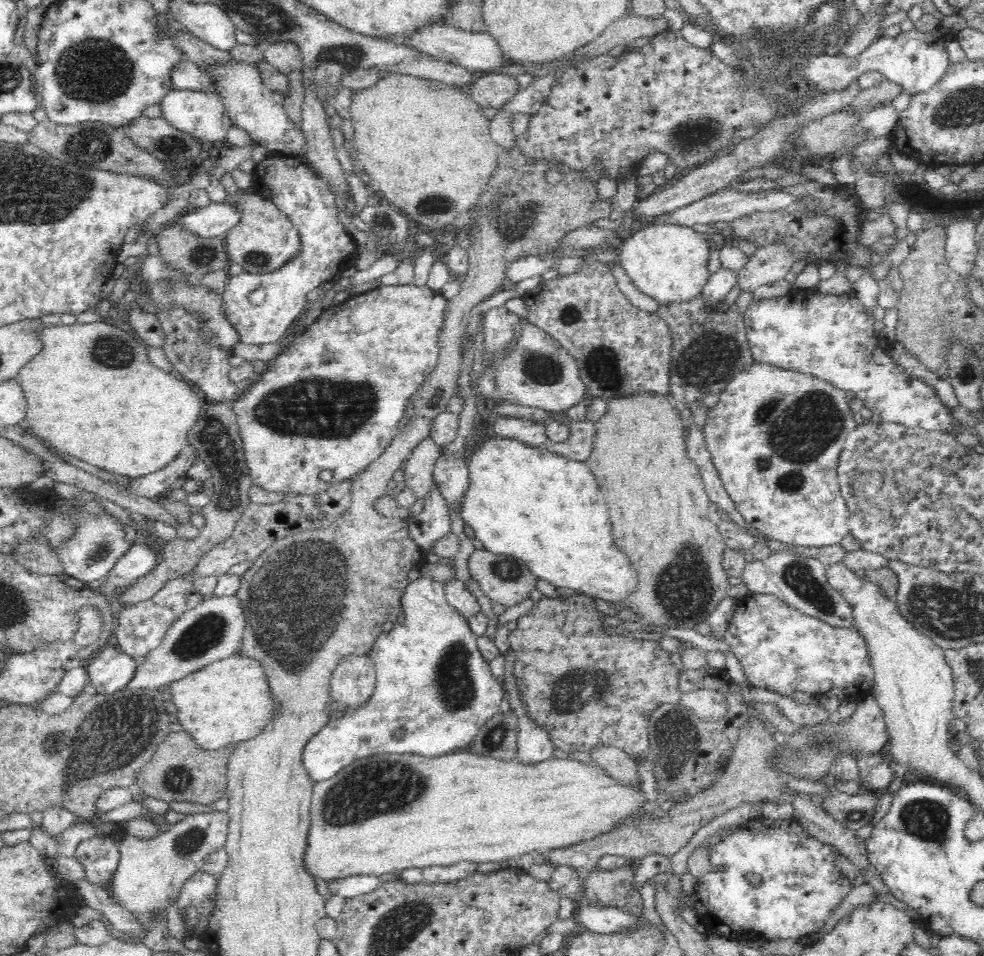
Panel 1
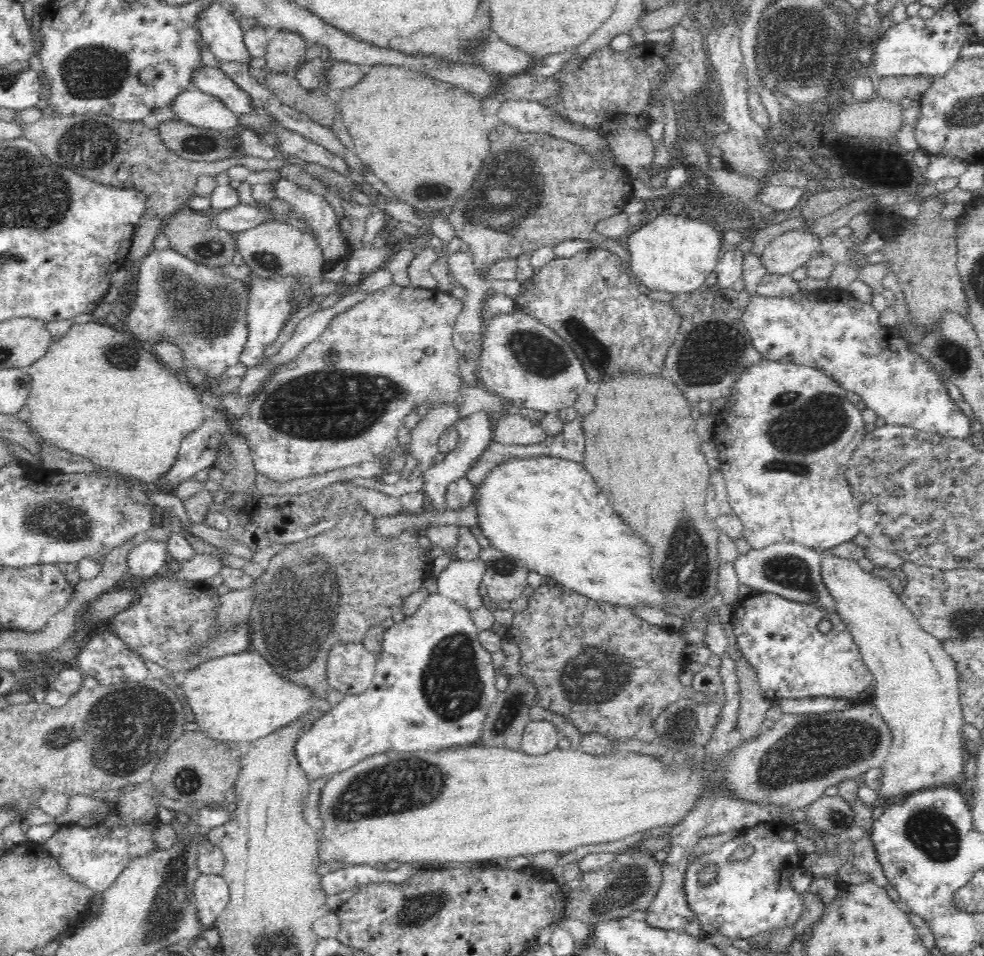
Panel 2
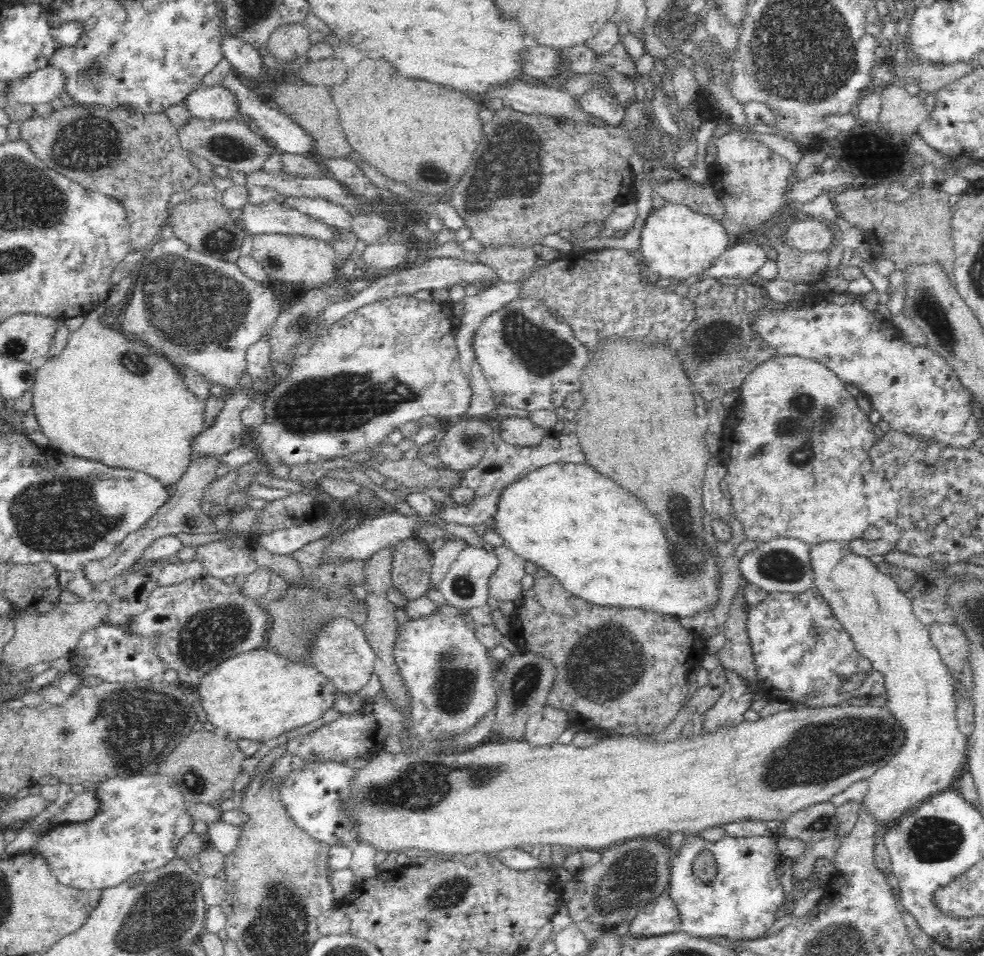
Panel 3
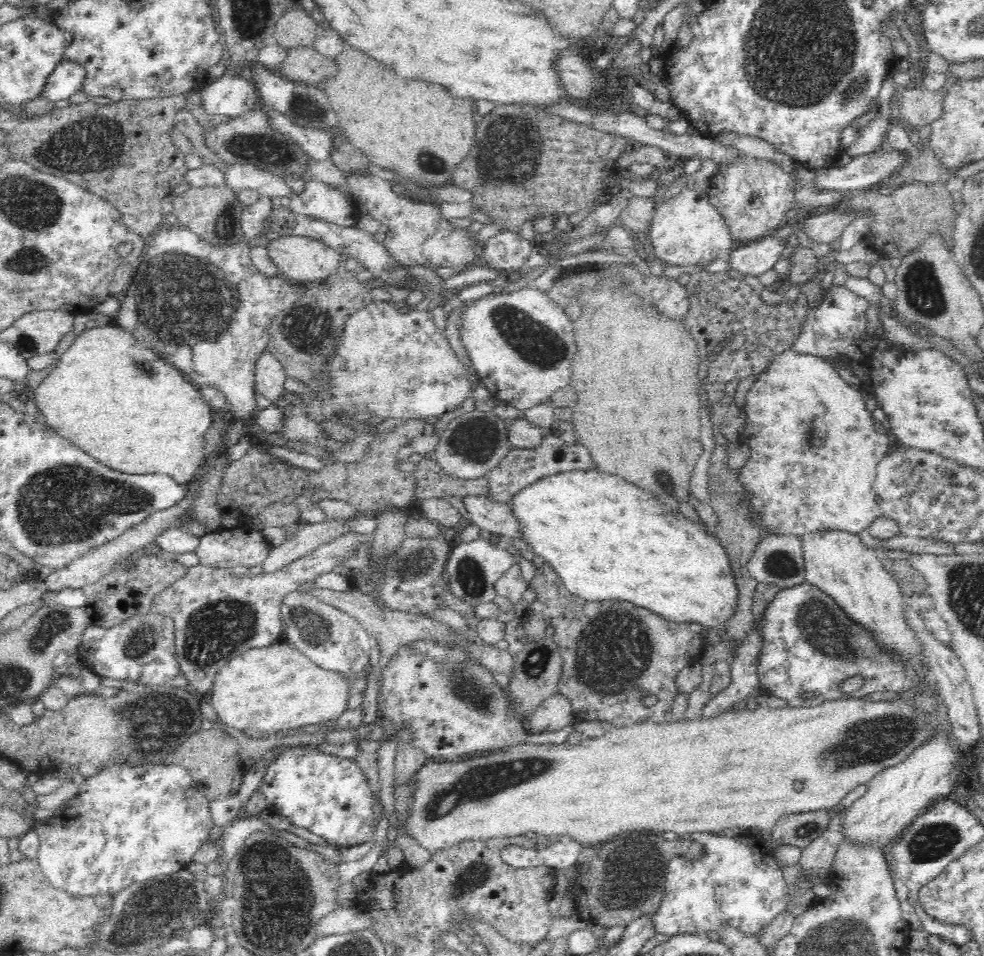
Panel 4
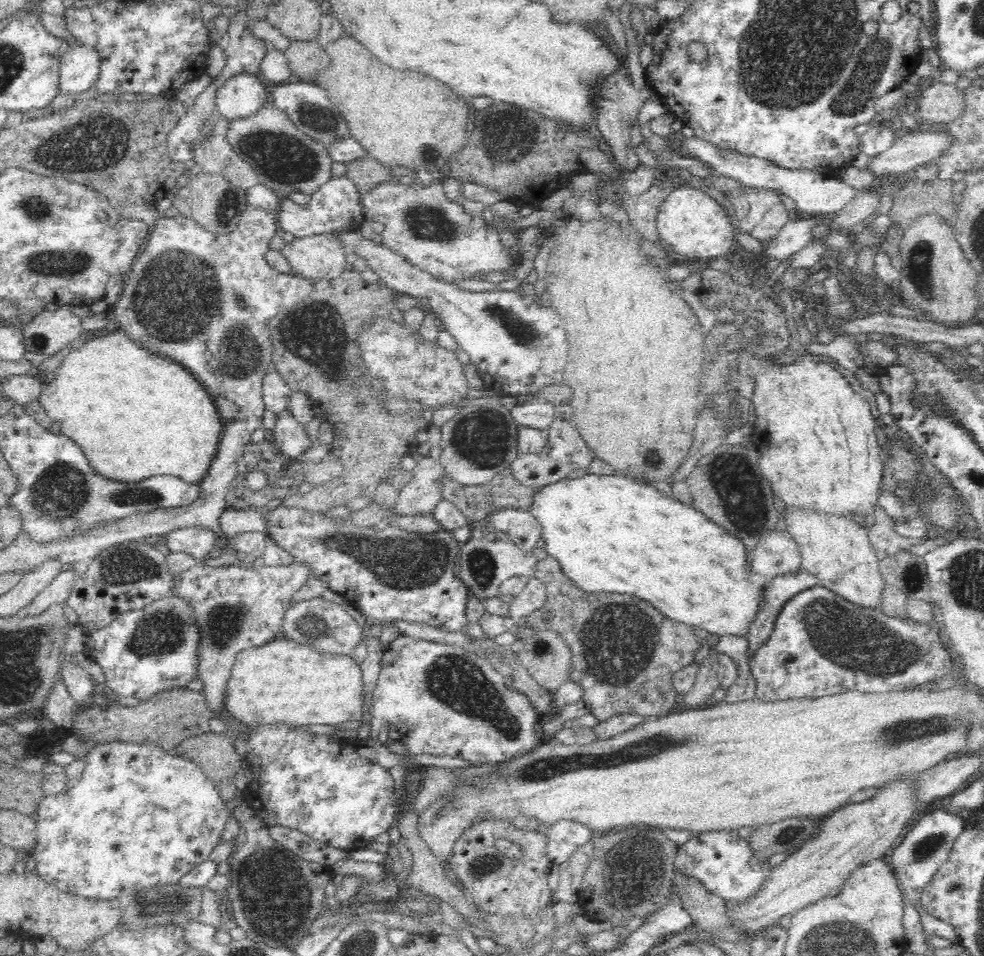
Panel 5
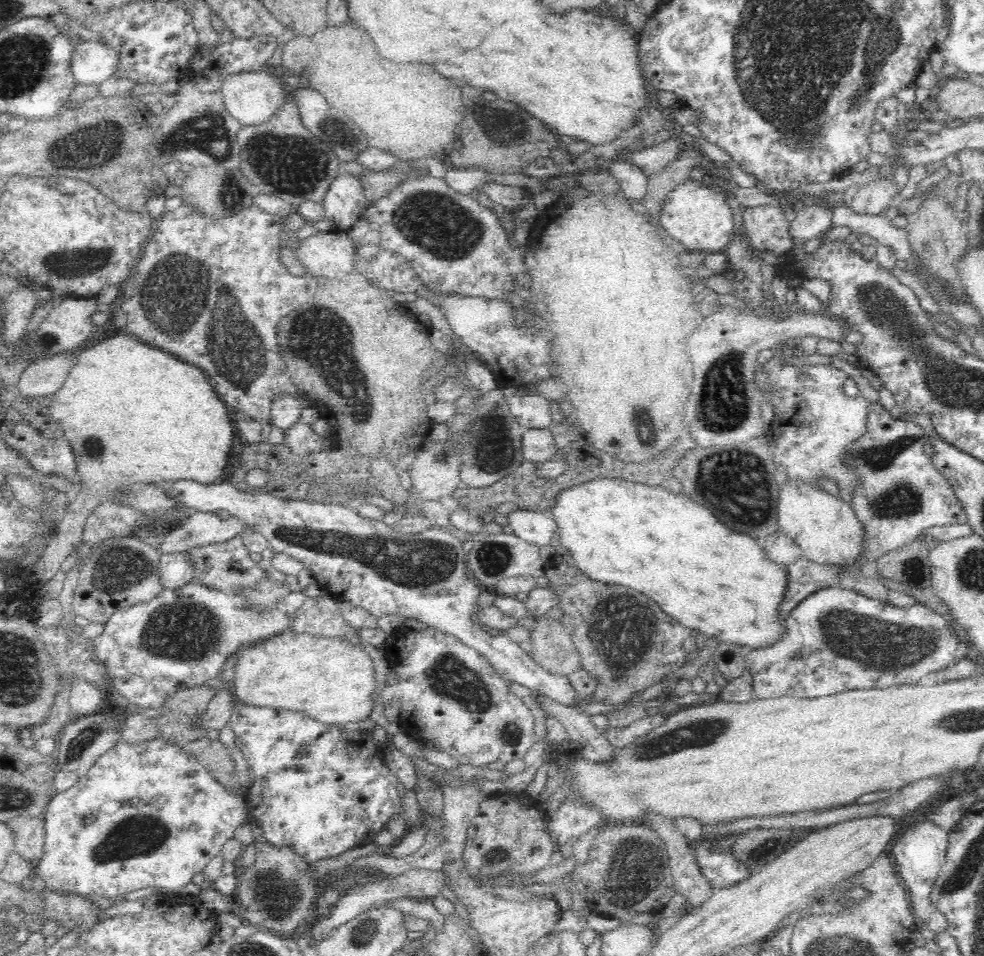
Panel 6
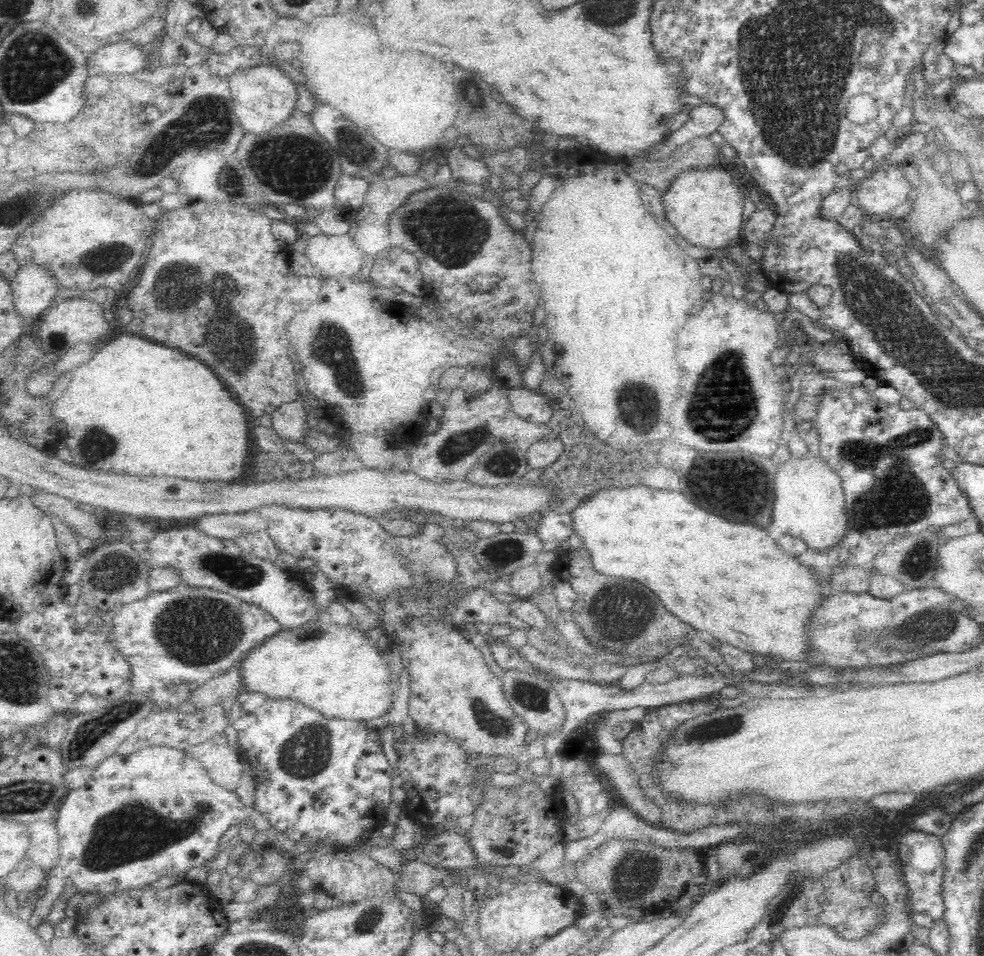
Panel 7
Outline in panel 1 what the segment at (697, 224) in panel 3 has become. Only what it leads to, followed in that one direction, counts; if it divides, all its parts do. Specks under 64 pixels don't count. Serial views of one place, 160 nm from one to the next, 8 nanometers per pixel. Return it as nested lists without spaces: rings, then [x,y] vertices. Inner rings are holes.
[[[654,224],[643,228],[617,246],[618,260],[631,281],[642,293],[659,303],[682,302],[702,295],[710,278],[710,249],[715,246],[694,227]]]

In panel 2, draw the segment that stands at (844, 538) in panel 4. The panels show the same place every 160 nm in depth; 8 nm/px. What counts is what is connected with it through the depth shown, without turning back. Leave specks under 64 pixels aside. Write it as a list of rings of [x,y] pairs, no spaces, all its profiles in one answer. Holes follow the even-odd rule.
[[[823,549],[820,553],[823,583],[833,598],[835,611],[858,646],[864,665],[875,677],[873,705],[885,719],[893,736],[890,752],[879,768],[882,786],[877,790],[876,802],[888,806],[922,790],[947,787],[948,784],[959,786],[968,756],[962,736],[966,723],[960,702],[958,672],[952,658],[944,651],[942,641],[922,628],[888,580],[866,572],[857,560],[839,557],[830,549]]]

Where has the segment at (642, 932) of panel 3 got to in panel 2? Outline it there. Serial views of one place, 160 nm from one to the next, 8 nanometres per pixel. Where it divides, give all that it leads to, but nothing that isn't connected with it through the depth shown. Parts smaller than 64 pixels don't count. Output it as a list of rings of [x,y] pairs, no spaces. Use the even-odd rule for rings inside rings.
[[[715,786],[712,793],[708,790],[705,798],[684,818],[684,822],[668,829],[671,845],[669,851],[666,852],[666,860],[663,864],[663,879],[659,891],[646,910],[646,918],[644,918],[646,924],[658,930],[676,930],[690,936],[703,938],[704,934],[698,919],[687,905],[683,891],[684,873],[691,859],[692,848],[706,836],[728,834],[728,832],[747,832],[750,828],[754,828],[758,824],[766,824],[766,822],[773,821],[770,810],[765,806],[734,801],[730,798],[730,795],[726,794],[726,791],[720,791],[718,786]]]

